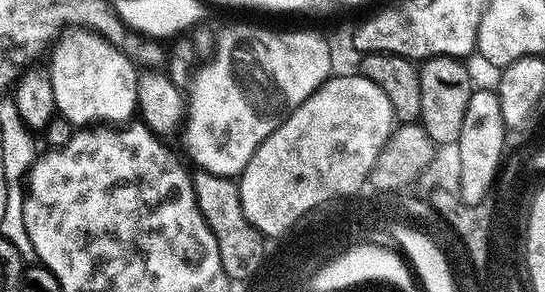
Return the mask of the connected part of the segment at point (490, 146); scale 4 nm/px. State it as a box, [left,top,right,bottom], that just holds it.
[458,89,503,207]

